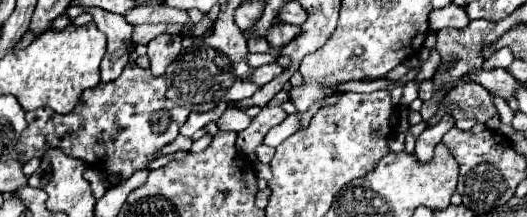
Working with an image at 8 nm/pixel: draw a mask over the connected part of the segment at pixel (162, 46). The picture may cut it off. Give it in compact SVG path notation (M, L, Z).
M161 34L153 42L147 44L147 56L151 60L151 74L163 76L165 68L179 56L181 52L181 36Z

